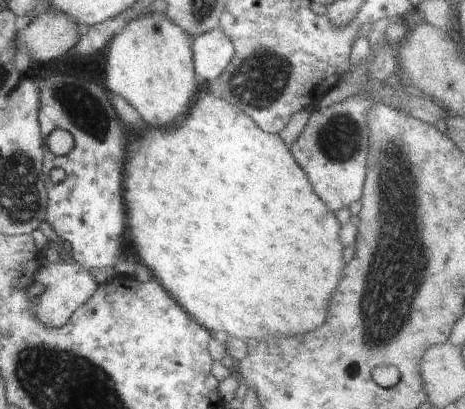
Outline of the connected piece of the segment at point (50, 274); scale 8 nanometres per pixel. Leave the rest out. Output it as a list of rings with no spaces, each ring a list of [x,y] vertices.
[[[44,262],[35,272],[35,280],[40,281],[44,291],[38,295],[38,304],[33,305],[35,318],[47,329],[57,329],[64,326],[70,317],[96,292],[99,285],[94,277],[90,276],[88,267],[78,263],[52,263]]]

